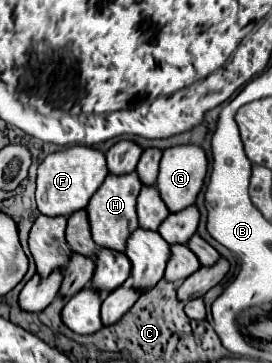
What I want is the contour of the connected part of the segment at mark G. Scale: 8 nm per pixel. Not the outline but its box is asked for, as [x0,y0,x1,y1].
[156,145,208,213]

